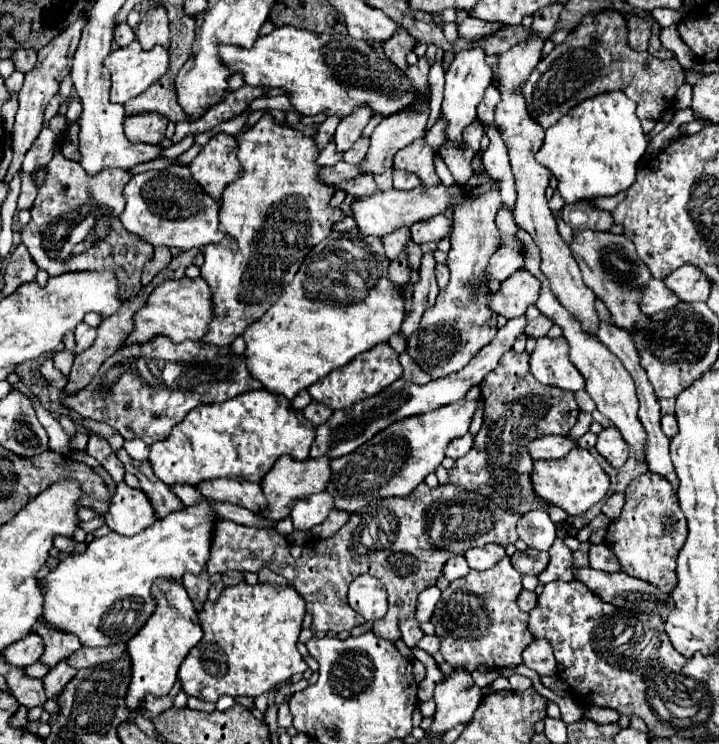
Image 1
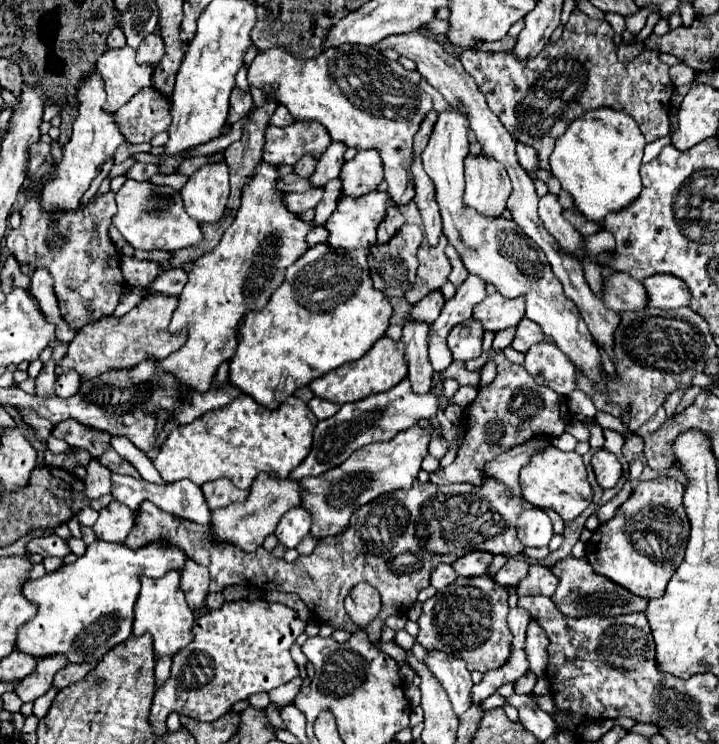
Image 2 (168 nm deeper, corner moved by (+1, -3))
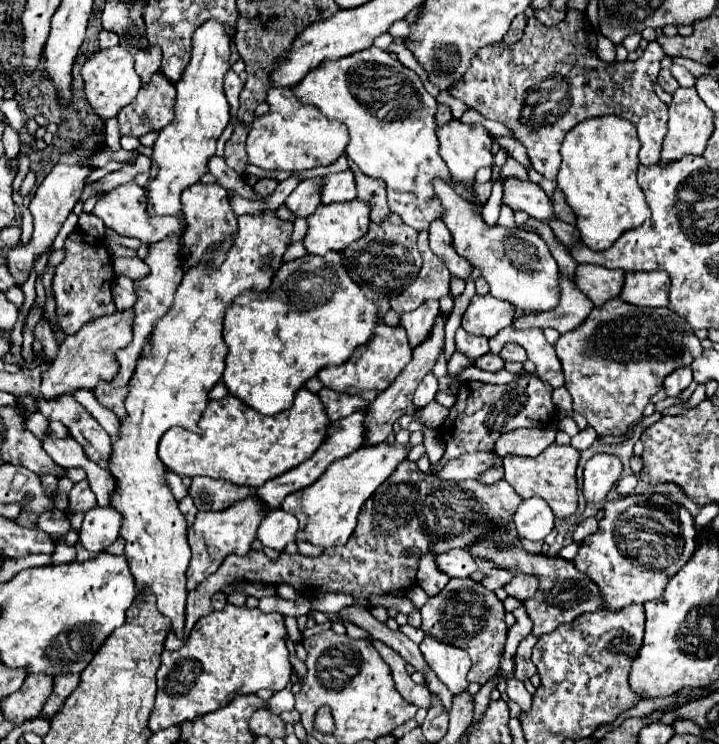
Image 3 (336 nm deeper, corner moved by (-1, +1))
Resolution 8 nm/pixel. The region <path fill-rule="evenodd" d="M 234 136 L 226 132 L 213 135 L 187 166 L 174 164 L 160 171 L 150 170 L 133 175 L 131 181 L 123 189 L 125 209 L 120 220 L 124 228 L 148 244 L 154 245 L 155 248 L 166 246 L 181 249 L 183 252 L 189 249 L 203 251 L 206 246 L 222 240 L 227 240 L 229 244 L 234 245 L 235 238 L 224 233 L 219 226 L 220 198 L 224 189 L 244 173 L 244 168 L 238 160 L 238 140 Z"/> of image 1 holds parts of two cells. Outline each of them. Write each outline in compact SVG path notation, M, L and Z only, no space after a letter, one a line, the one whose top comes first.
M226 132L213 135L196 155L196 158L187 165L195 181L203 187L206 193L212 194L215 198L222 198L226 186L239 179L244 173L244 168L238 160L238 140L234 136Z
M174 164L166 167L166 169L160 169L160 171L150 170L133 175L131 181L123 189L123 197L125 209L120 216L122 225L128 232L140 237L148 244L154 245L155 248L166 246L181 249L183 252L189 249L203 251L206 246L222 240L227 240L231 245L235 243L235 238L224 233L219 226L221 200L206 193L203 187L192 177L188 166L184 164Z

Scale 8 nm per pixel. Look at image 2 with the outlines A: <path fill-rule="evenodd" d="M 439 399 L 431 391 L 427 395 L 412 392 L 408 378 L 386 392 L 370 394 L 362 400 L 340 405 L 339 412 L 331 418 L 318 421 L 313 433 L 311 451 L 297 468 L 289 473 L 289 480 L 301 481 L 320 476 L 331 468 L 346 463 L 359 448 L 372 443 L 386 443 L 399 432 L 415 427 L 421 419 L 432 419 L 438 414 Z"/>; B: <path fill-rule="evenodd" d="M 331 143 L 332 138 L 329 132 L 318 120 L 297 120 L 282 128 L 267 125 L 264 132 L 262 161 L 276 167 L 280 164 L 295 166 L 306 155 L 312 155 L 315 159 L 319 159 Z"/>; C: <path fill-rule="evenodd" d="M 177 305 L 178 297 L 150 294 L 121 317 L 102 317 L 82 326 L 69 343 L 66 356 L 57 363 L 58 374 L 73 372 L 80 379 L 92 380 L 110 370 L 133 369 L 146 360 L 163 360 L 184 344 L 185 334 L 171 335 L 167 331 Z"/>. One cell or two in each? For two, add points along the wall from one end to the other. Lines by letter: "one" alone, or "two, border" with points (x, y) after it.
A: one
B: one
C: one

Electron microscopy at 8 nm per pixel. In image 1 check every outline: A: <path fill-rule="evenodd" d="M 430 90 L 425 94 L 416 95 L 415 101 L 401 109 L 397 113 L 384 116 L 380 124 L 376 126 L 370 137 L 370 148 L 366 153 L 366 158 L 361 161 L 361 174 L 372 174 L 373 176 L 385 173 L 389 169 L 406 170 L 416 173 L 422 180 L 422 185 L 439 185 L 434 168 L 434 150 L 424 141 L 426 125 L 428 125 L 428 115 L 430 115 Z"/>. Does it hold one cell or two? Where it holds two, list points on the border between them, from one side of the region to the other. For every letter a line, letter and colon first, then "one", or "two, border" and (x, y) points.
A: two, border (422, 138), (418, 137), (404, 146), (392, 158), (392, 167)

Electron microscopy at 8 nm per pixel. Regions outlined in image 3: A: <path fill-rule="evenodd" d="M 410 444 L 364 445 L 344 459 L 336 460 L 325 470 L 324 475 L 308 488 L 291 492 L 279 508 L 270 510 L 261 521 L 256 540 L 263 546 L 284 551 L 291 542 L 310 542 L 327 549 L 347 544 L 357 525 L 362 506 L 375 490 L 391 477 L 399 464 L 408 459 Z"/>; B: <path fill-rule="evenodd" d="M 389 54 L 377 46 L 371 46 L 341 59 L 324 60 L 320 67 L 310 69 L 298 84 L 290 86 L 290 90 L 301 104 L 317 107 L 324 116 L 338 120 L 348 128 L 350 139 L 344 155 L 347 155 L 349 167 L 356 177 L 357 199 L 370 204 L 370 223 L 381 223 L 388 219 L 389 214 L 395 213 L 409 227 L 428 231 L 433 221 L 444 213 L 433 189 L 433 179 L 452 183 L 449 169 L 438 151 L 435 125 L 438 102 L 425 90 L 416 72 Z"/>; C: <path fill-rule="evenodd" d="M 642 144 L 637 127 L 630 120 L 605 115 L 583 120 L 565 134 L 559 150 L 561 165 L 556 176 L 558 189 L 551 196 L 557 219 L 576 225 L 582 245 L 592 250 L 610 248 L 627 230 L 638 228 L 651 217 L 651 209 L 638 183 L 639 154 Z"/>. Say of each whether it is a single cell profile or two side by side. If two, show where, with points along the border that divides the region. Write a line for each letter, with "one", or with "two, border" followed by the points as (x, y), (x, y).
A: two, border (279, 507), (288, 511), (296, 518), (296, 540)
B: two, border (349, 159), (365, 174), (380, 179), (385, 184), (386, 200), (392, 212)
C: two, border (558, 189), (563, 193), (566, 203), (572, 209), (573, 215), (576, 218), (576, 224)

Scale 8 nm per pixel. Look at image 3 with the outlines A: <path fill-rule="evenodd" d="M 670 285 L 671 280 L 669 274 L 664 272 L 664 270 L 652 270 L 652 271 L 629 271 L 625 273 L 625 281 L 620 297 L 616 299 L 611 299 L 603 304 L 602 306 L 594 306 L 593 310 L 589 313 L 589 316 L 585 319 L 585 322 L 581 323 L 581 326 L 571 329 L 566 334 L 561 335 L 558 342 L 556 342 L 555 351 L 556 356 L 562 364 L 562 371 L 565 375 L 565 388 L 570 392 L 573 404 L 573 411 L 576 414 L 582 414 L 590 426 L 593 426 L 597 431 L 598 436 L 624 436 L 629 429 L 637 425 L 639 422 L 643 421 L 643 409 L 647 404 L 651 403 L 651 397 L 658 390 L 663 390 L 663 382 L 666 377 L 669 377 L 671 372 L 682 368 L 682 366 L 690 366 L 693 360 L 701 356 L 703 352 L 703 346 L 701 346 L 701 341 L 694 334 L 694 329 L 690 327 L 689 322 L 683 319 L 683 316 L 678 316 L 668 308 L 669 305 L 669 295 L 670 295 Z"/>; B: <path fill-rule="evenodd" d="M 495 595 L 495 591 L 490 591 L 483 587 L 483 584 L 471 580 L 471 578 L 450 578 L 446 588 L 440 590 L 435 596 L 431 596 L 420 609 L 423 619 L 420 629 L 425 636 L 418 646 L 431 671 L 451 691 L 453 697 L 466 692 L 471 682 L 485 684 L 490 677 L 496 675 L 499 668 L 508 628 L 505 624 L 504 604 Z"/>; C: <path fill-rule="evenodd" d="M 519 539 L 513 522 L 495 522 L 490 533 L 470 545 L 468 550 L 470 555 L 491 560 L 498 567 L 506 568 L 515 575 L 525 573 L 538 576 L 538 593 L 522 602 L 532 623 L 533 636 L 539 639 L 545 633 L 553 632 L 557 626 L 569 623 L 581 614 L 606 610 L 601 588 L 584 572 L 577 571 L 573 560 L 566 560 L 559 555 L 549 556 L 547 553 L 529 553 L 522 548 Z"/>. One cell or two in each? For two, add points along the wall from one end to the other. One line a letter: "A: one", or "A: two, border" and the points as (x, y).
A: two, border (619, 297), (634, 305), (667, 307)
B: two, border (425, 635), (460, 647), (468, 654), (471, 664), (467, 679), (470, 682)
C: one

